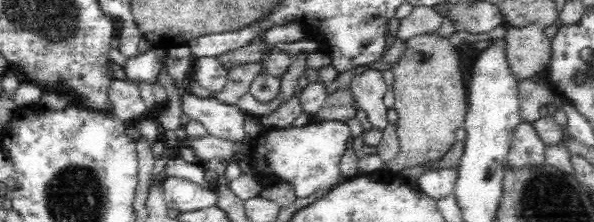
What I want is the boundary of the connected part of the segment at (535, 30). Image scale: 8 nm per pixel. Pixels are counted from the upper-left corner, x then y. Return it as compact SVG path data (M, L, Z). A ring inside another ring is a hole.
M529 24L523 28L507 26L502 41L504 42L506 63L516 82L529 80L541 72L546 73L552 56L552 41L547 37L543 28L536 24Z

